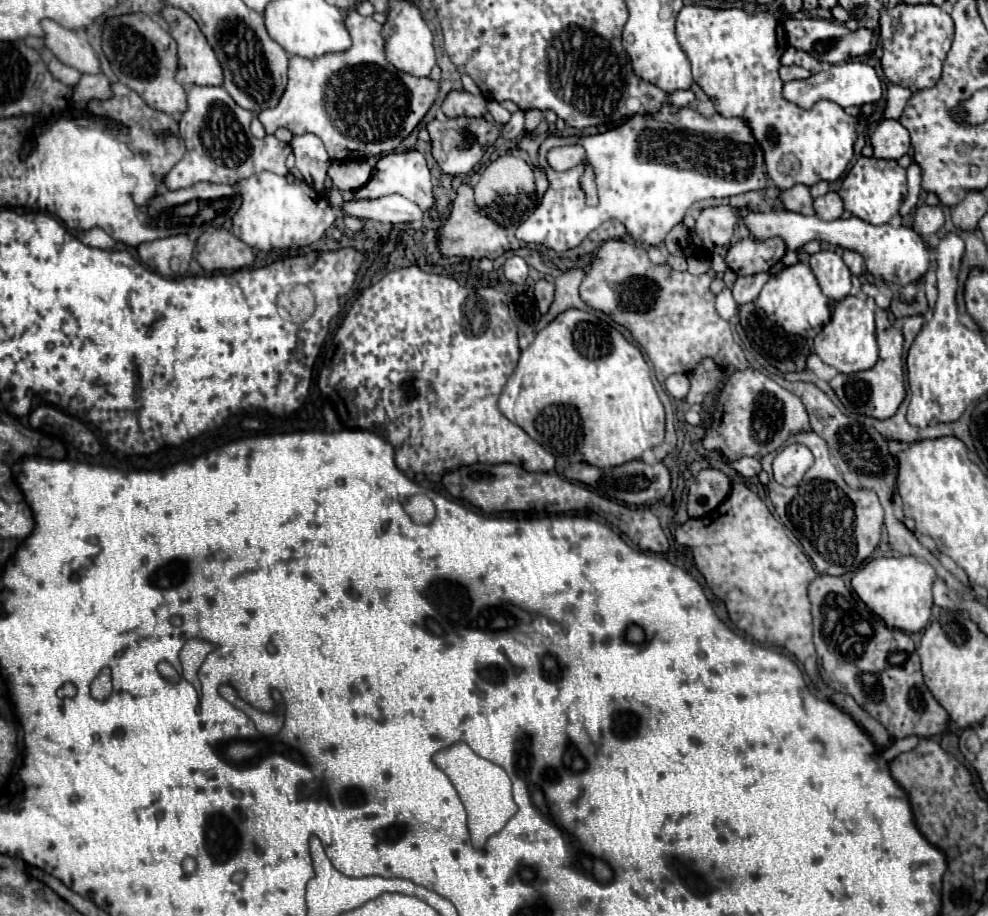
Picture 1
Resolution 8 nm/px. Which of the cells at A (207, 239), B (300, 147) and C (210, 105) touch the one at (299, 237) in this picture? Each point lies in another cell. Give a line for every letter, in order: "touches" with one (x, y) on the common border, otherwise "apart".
A: touches (241, 240)
B: touches (310, 185)
C: touches (260, 172)

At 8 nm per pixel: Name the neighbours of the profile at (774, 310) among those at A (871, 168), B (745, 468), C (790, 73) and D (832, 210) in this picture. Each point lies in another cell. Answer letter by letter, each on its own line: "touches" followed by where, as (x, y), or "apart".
A: apart
B: apart
C: apart
D: apart

